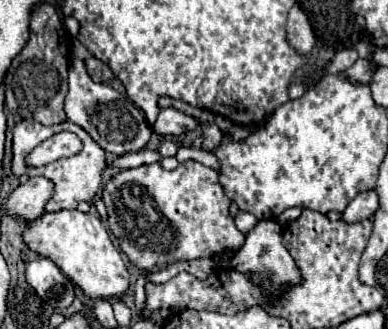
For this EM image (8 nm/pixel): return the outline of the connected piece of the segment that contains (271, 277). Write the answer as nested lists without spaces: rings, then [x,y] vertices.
[[[257,221],[255,229],[245,237],[243,247],[235,253],[235,257],[231,259],[231,267],[243,273],[249,273],[267,293],[267,299],[271,301],[271,295],[277,295],[279,285],[281,283],[299,283],[301,275],[299,269],[293,261],[293,257],[289,255],[289,251],[285,249],[283,241],[281,241],[281,225],[277,221]]]

